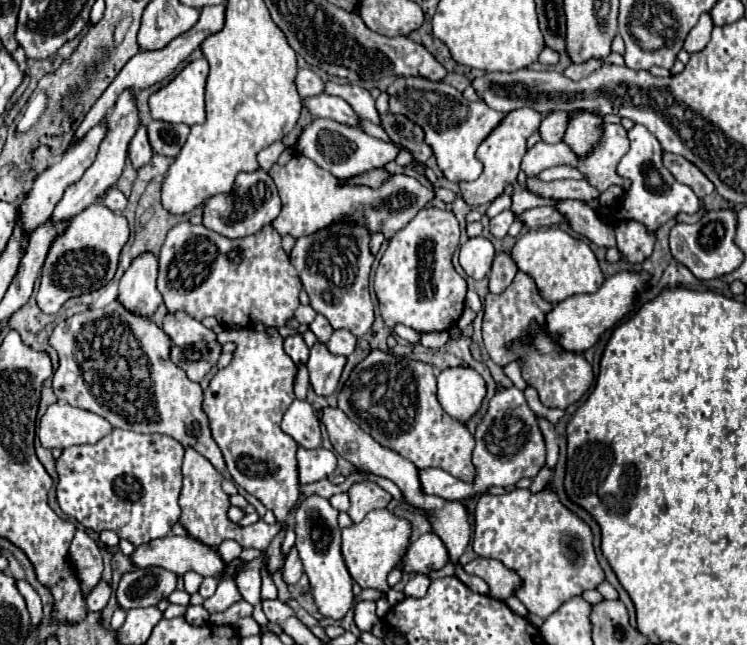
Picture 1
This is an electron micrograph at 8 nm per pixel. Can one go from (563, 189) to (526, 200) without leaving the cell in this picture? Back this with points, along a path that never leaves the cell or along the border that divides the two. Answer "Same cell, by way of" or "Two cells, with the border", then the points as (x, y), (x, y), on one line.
Two cells, with the border (524, 187), (525, 190), (528, 190), (533, 194), (537, 194), (537, 196), (554, 198), (557, 200)

